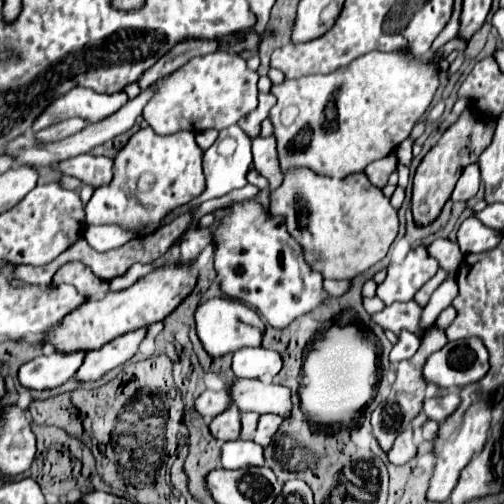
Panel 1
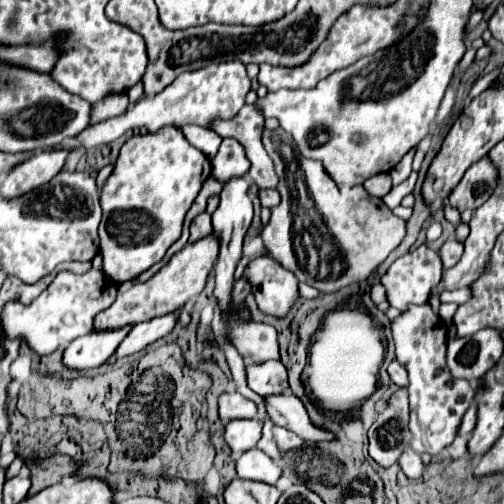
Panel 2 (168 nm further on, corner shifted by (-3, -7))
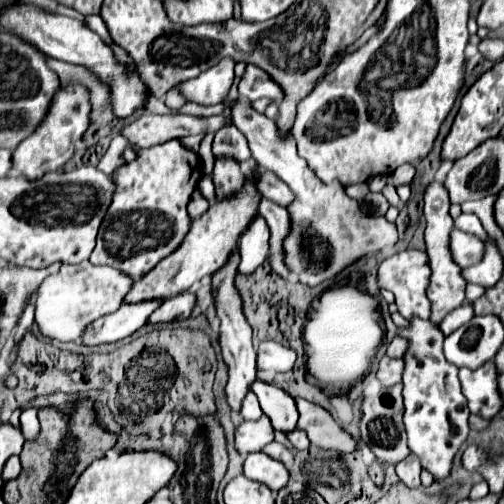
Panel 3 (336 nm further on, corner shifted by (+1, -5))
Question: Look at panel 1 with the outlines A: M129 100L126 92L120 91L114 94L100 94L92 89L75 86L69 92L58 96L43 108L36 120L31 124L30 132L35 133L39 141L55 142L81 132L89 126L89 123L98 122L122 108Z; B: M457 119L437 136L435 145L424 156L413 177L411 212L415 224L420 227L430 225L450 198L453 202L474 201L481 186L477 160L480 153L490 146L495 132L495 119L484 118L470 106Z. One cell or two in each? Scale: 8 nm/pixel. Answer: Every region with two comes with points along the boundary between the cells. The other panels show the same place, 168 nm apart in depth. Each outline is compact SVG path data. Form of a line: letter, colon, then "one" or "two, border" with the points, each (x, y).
A: two, border (89, 122), (82, 117), (69, 117), (44, 127), (35, 133)
B: two, border (476, 163), (470, 163), (461, 172), (451, 191), (451, 197)

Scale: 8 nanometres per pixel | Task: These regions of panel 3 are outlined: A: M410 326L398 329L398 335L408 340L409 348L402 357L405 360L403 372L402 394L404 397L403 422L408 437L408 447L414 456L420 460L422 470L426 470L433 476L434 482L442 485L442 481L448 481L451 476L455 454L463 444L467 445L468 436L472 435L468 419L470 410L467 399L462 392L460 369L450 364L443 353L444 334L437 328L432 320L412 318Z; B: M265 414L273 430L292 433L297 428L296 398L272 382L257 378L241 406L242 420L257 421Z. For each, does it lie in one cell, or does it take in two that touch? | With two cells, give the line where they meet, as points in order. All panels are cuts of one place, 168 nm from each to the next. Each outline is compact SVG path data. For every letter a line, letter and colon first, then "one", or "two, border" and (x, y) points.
A: one
B: two, border (250, 391), (257, 397), (263, 413)

